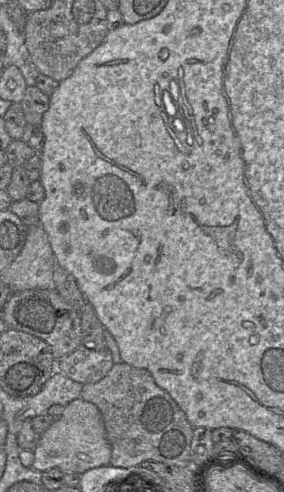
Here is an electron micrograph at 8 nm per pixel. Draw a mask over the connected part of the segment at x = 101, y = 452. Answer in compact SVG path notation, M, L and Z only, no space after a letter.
M81 398L67 404L62 415L40 435L33 454L31 468L40 472L57 468L64 474L82 474L92 468L109 465L111 446L97 406Z

